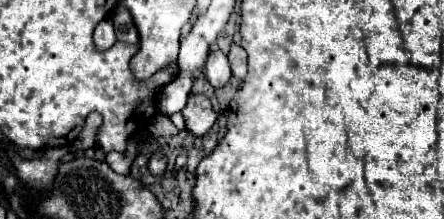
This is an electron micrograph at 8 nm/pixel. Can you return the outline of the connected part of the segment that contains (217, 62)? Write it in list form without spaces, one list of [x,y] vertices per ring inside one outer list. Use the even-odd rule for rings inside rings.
[[[210,52],[206,66],[204,66],[204,76],[206,80],[214,86],[214,88],[222,88],[230,82],[232,72],[230,72],[230,62],[226,58],[226,54],[218,52]]]

